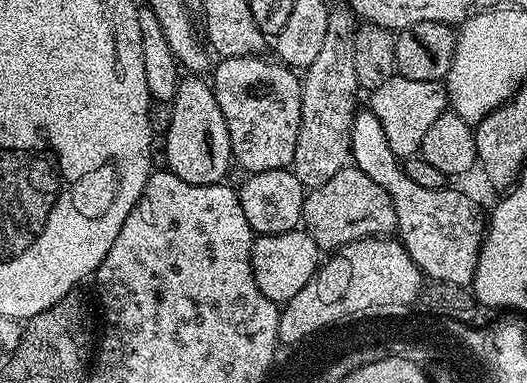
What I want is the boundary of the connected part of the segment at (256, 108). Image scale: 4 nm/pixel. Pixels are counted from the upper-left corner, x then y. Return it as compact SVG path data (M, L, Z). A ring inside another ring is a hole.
M228 56L219 59L212 68L214 97L228 126L233 159L250 174L290 168L296 154L296 134L300 134L299 73L281 62L262 59L266 58Z

